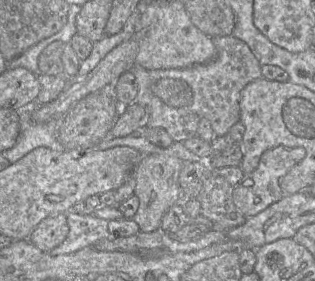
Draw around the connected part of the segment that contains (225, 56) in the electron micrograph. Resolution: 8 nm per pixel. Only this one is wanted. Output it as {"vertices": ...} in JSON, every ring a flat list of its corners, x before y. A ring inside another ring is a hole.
{"vertices":[[229,36,212,38,217,50,216,57,204,64,181,69,149,70,138,64,132,67,139,91,136,101,148,112,148,128,166,130,174,142,185,142,195,133,184,128,183,117,195,113,210,121,215,136,227,135,230,128,240,121,240,93,250,82,262,77,262,66,242,40]]}

